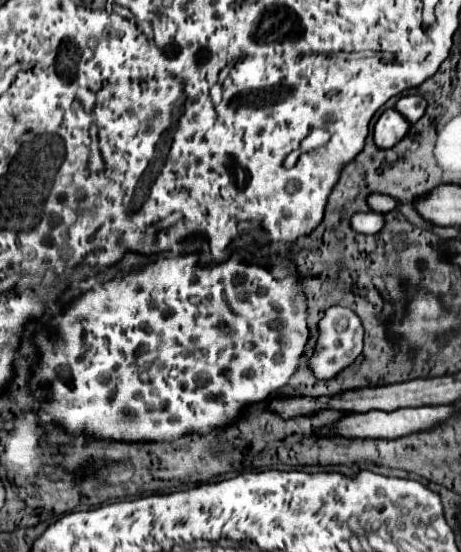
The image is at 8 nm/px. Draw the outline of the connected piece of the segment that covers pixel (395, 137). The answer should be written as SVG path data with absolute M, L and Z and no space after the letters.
M383 111L375 125L375 145L381 149L391 149L409 133L409 127L411 123L407 123L407 119L399 111Z

